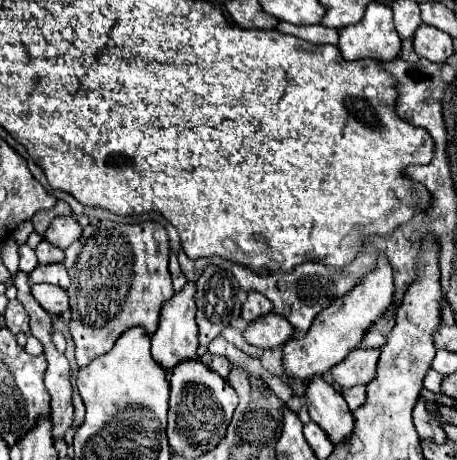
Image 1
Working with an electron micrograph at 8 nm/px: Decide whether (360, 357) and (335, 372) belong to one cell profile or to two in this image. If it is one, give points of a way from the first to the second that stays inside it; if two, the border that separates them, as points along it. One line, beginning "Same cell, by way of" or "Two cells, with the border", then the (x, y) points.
Same cell, by way of (347, 367)

